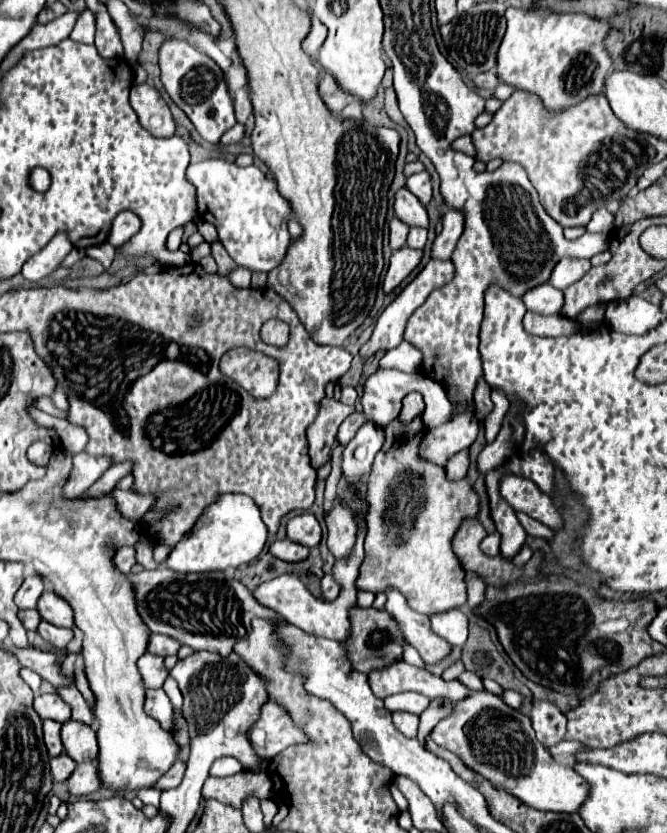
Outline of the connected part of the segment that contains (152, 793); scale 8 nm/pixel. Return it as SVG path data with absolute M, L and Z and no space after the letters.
M140 789L140 791L138 791L138 797L140 797L146 805L158 807L158 805L160 805L160 793L162 793L162 791L158 791L158 789Z

